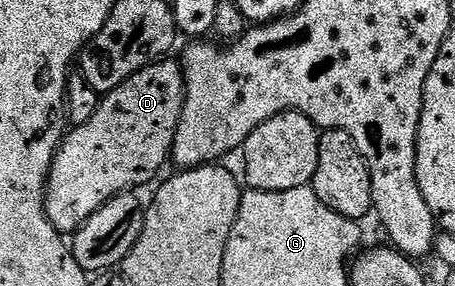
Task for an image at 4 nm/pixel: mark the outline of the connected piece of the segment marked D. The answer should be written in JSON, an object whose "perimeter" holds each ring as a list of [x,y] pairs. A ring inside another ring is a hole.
{"perimeter":[[[160,60],[141,68],[133,76],[126,78],[117,88],[113,88],[99,100],[93,120],[68,129],[59,150],[51,162],[47,177],[47,187],[43,190],[43,207],[53,228],[64,236],[74,235],[111,198],[126,194],[131,186],[143,186],[159,174],[163,165],[168,165],[177,124],[183,111],[183,68],[178,61]]]}

